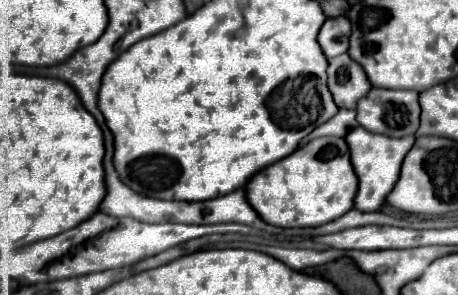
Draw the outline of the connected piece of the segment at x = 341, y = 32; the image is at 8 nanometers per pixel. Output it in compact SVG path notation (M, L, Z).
M346 16L328 18L318 34L318 42L326 54L326 58L340 56L348 52L348 38L352 32L352 24Z

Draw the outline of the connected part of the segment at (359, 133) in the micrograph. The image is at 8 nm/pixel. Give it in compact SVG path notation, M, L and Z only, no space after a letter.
M356 126L348 136L346 142L350 146L350 160L354 164L356 176L360 180L358 184L358 194L356 194L356 208L360 208L362 212L372 212L372 210L380 210L382 204L386 202L388 192L392 192L392 188L396 186L396 180L400 178L400 168L404 162L406 152L412 150L412 144L416 142L414 136L404 136L404 138L388 138L388 136L380 136L380 134L372 134L366 132L364 128Z

